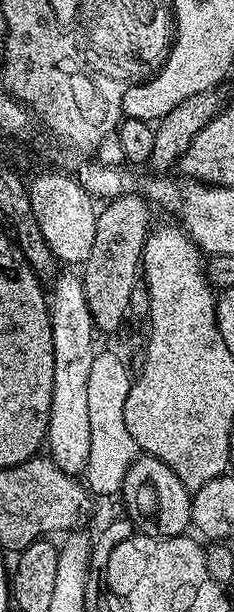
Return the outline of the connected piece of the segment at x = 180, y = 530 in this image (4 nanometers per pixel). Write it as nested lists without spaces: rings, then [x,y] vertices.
[[[148,454],[135,460],[127,471],[121,490],[121,498],[123,497],[123,503],[127,506],[126,518],[142,534],[156,535],[162,539],[182,535],[192,526],[191,496],[192,492],[179,480],[177,473],[169,469],[169,465]]]

